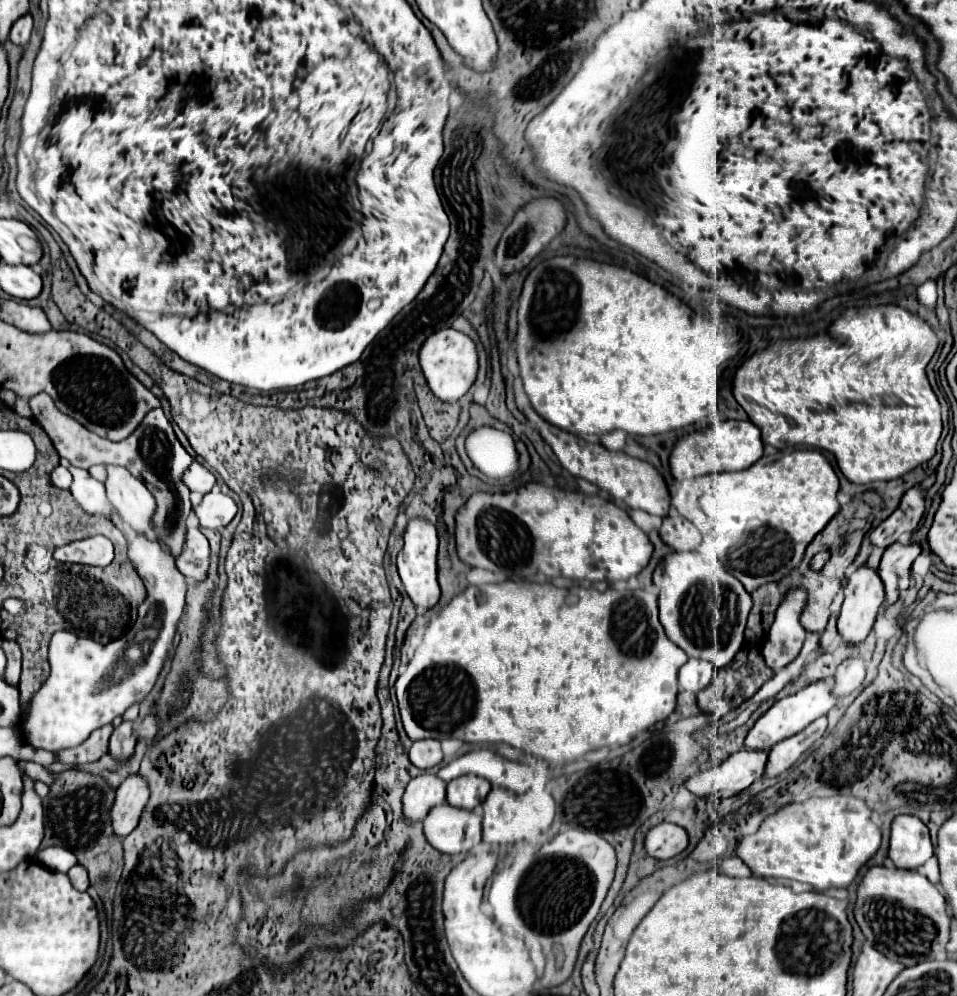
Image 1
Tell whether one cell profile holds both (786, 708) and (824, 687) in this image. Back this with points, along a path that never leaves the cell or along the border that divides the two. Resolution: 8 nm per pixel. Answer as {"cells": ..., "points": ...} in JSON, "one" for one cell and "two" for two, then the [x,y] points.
{"cells":"one","points":[[805,702]]}

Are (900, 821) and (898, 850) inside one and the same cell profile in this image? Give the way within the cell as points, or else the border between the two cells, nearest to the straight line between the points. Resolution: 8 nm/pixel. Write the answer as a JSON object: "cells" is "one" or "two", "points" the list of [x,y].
{"cells":"one","points":[[899,836]]}

